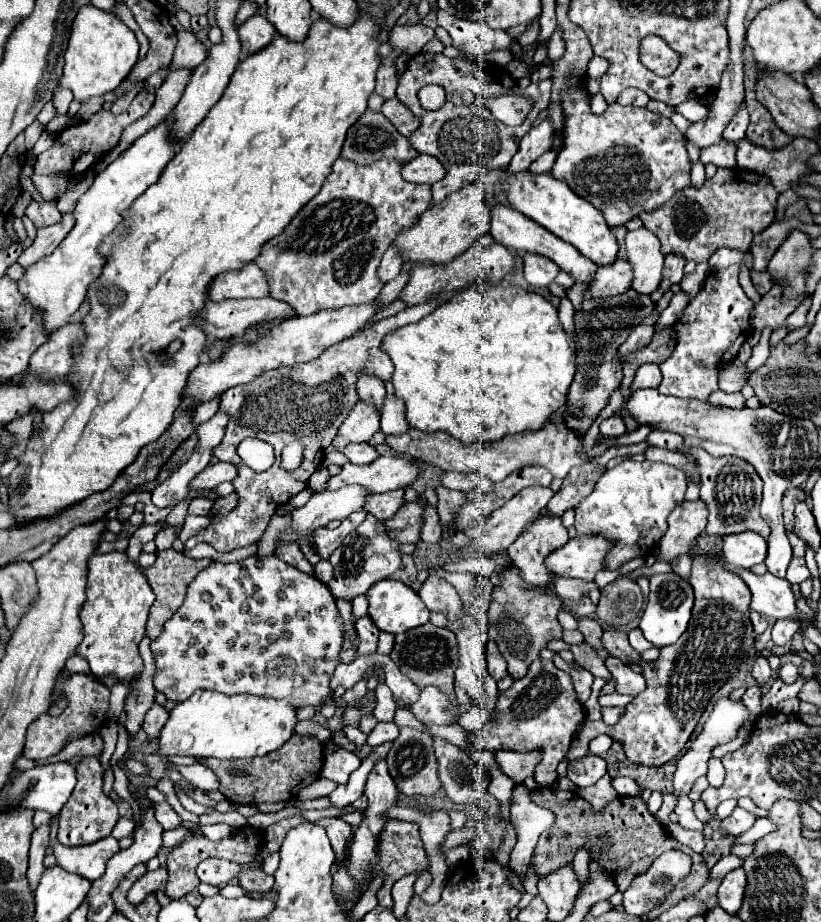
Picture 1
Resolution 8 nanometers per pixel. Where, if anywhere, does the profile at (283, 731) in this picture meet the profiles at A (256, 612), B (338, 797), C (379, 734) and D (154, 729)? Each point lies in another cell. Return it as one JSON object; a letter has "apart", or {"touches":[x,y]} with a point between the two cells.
{"A":{"touches":[239,693]},"B":"apart","C":"apart","D":{"touches":[163,727]}}

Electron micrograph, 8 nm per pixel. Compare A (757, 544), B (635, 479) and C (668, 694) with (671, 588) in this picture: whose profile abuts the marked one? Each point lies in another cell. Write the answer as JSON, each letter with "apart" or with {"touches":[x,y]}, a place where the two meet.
{"A":"apart","B":"apart","C":{"touches":[689,619]}}

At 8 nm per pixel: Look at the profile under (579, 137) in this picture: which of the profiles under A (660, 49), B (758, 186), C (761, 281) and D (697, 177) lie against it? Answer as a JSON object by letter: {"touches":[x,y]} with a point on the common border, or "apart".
{"A":"apart","B":{"touches":[664,202]},"C":"apart","D":{"touches":[690,174]}}

